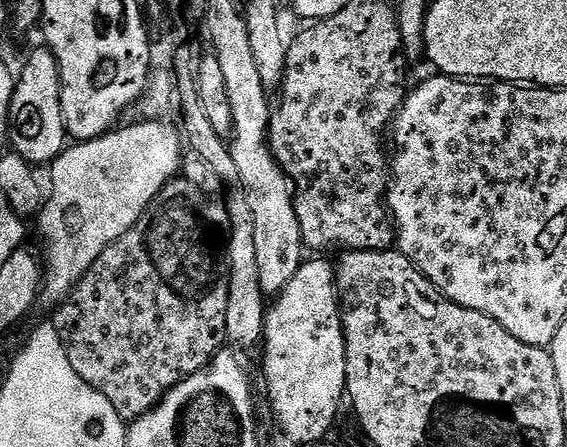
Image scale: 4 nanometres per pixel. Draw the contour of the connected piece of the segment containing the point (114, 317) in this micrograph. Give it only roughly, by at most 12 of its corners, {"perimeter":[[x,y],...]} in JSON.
{"perimeter":[[143,216],[54,309],[124,422],[227,340],[203,224]]}

